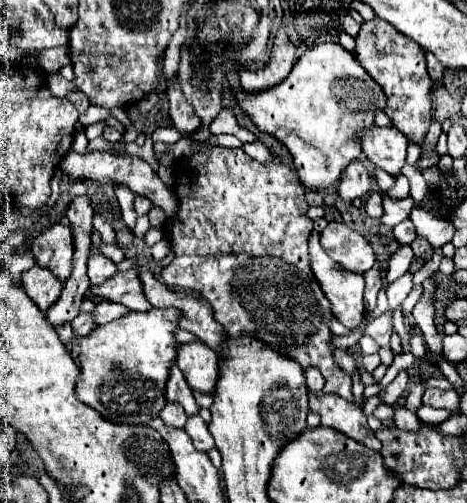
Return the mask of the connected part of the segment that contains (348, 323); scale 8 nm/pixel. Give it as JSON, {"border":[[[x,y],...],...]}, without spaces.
{"border":[[[313,231],[309,237],[309,253],[311,253],[311,269],[317,281],[321,283],[323,291],[327,293],[327,299],[333,305],[333,315],[349,329],[355,329],[363,323],[365,319],[365,303],[363,303],[363,289],[365,289],[365,279],[359,273],[351,273],[343,269],[339,263],[335,263],[319,245],[319,233]]]}

